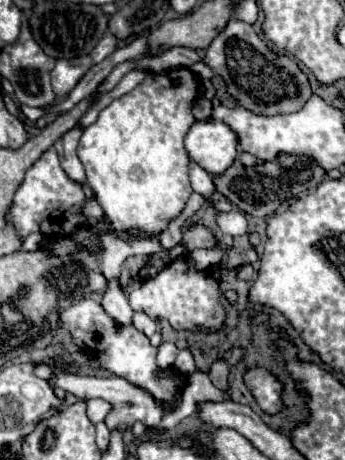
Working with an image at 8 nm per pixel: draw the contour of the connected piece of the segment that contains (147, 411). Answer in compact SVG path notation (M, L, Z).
M41 364L35 368L35 374L39 378L55 378L55 384L79 398L103 398L111 402L111 412L105 418L105 424L109 430L113 428L131 428L137 420L143 422L145 426L157 426L165 414L171 412L171 404L159 404L145 388L139 388L137 384L131 384L129 380L123 380L121 376L111 376L111 378L97 378L97 376L77 376L77 374L59 374L53 376L53 368Z

